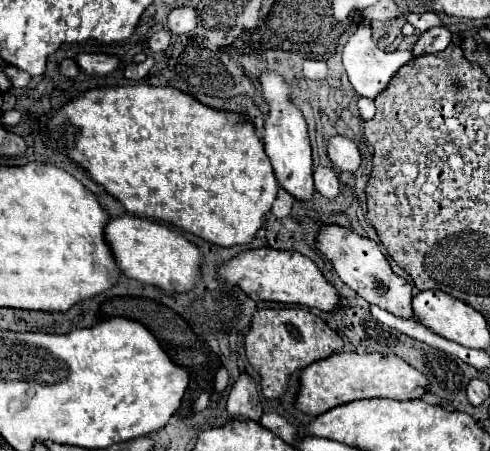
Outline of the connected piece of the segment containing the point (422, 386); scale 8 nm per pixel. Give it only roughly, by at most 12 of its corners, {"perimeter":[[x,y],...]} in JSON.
{"perimeter":[[339,352],[301,372],[311,416],[363,398],[415,400],[427,378],[395,354]]}

